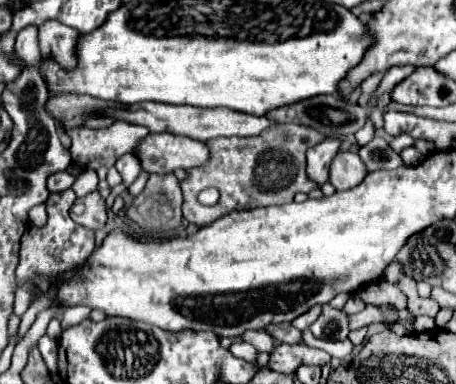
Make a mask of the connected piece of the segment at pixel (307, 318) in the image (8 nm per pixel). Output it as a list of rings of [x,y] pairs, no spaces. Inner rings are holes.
[[[314,306],[314,308],[310,308],[310,312],[302,314],[298,320],[294,320],[294,324],[298,330],[306,330],[306,328],[310,328],[310,324],[314,324],[314,320],[318,316],[320,316],[320,306]]]

